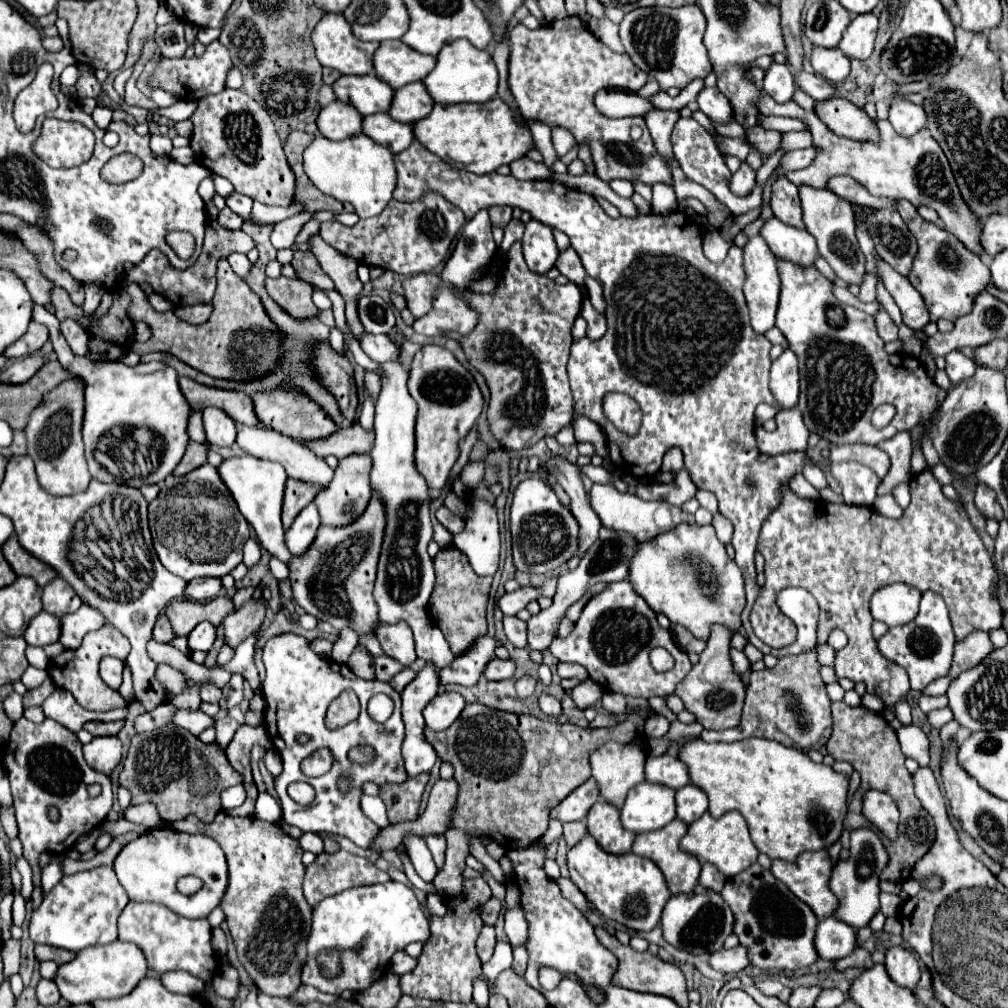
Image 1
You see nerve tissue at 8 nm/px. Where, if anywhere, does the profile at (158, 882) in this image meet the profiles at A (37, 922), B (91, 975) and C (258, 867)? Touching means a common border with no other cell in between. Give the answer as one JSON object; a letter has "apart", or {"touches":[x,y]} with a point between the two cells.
{"A":{"touches":[119,882]},"B":"apart","C":{"touches":[219,847]}}

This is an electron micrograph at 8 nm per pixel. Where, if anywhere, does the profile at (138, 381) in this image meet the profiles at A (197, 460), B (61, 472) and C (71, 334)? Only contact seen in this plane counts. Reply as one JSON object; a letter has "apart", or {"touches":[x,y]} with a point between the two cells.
{"A":{"touches":[182,457]},"B":{"touches":[82,426]},"C":{"touches":[67,342]}}

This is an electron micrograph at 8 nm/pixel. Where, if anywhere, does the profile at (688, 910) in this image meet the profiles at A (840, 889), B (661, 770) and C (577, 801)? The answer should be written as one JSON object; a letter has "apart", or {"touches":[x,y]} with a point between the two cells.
{"A":"apart","B":"apart","C":"apart"}

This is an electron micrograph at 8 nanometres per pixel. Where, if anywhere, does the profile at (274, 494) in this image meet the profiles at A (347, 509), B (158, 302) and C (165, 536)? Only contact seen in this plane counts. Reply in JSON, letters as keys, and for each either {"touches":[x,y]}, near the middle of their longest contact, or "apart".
{"A":"apart","B":"apart","C":{"touches":[235,501]}}

